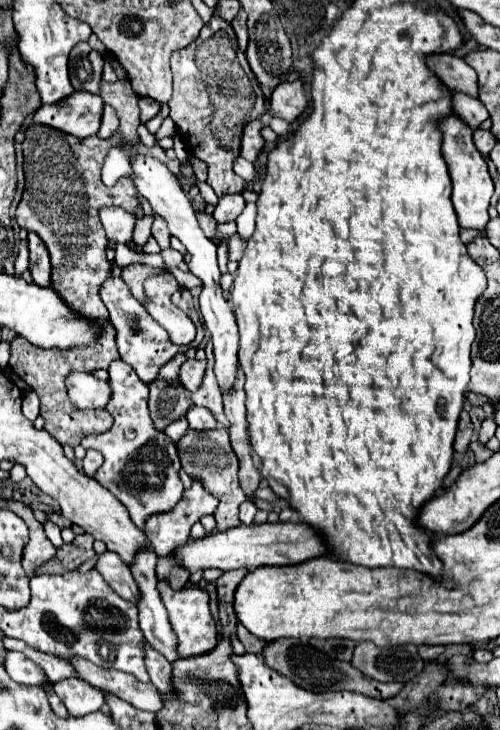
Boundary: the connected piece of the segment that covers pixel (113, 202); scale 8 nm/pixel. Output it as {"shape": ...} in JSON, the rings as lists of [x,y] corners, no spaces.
{"shape":[[[117,80],[115,84],[101,82],[101,97],[119,116],[119,128],[111,138],[75,138],[71,134],[47,128],[41,124],[31,124],[25,130],[23,158],[25,158],[25,192],[17,206],[17,224],[29,232],[35,232],[45,240],[51,256],[51,288],[59,292],[59,298],[79,316],[95,322],[109,322],[109,312],[99,300],[99,288],[109,278],[111,264],[107,262],[107,238],[99,208],[121,206],[123,210],[135,214],[141,208],[137,198],[137,188],[131,180],[123,178],[119,184],[107,188],[101,180],[101,168],[111,146],[127,148],[127,152],[137,154],[139,134],[139,96],[133,92],[129,80]]]}

